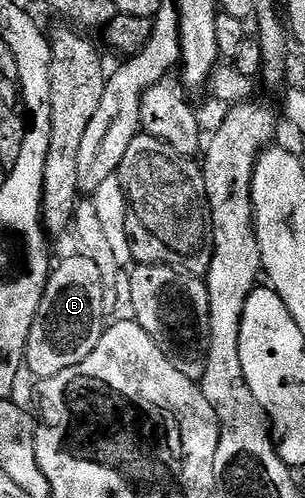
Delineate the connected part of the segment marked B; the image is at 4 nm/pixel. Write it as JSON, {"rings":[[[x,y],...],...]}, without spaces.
{"rings":[[[82,255],[67,257],[51,270],[33,327],[29,331],[27,352],[25,354],[26,372],[31,372],[35,379],[52,377],[65,367],[81,363],[97,347],[105,328],[103,312],[103,280],[97,263]]]}

